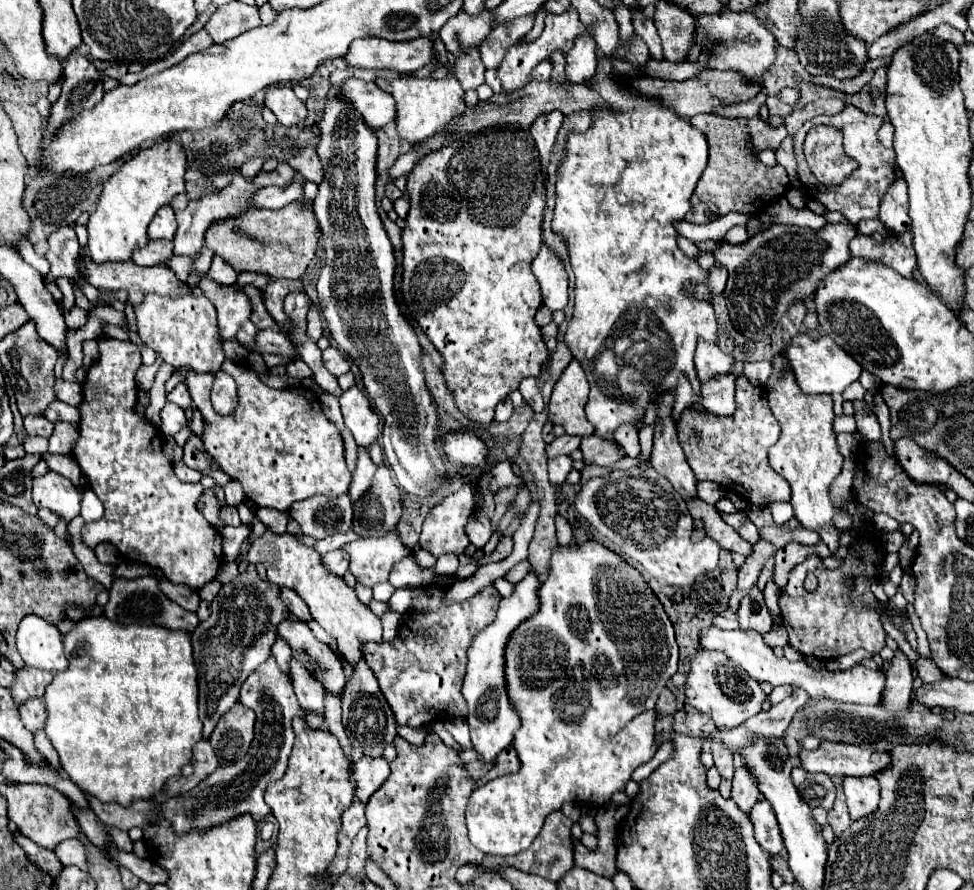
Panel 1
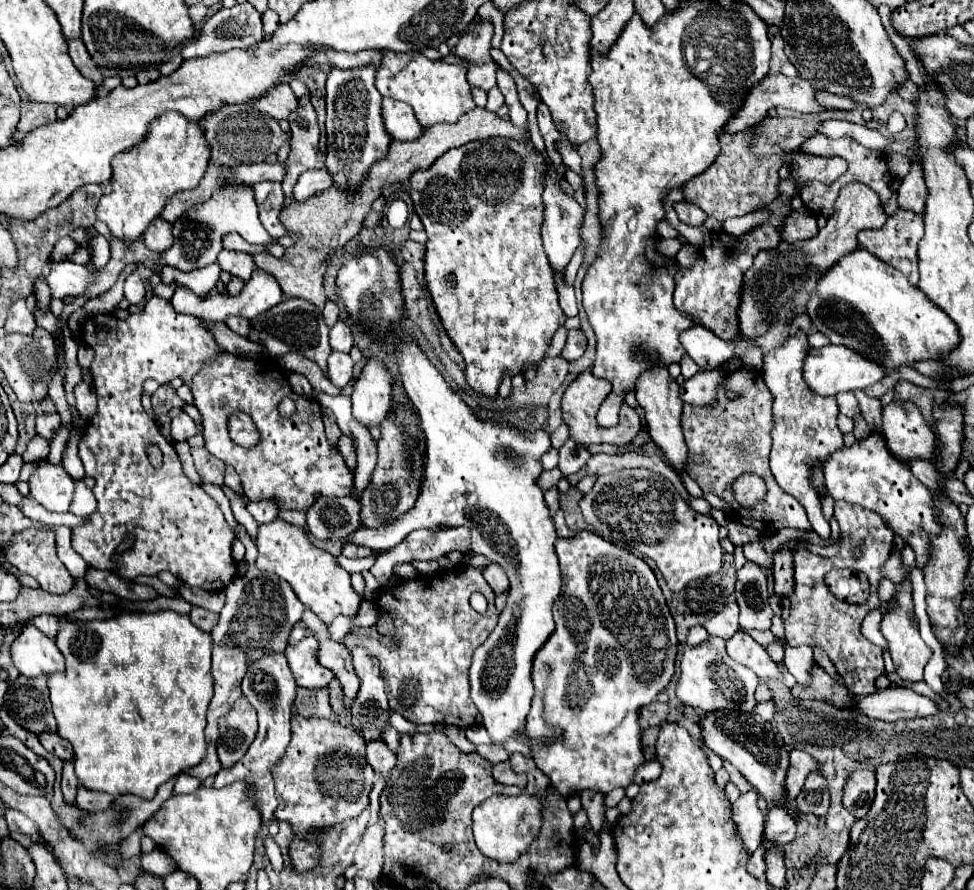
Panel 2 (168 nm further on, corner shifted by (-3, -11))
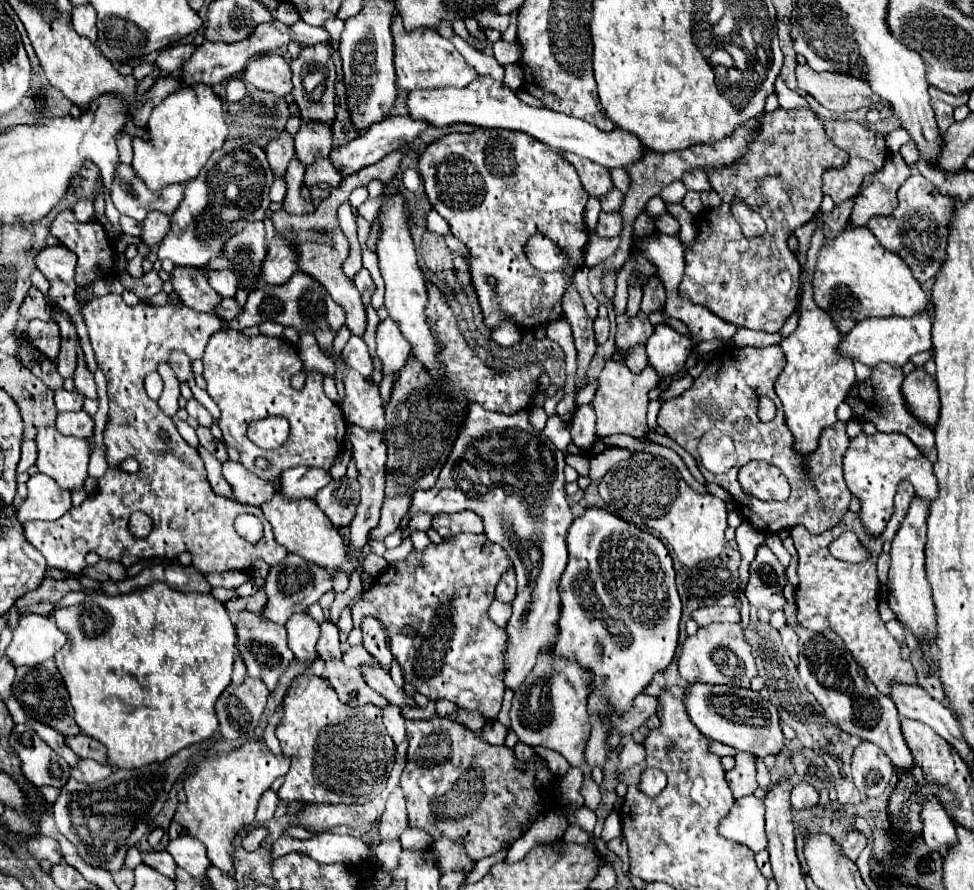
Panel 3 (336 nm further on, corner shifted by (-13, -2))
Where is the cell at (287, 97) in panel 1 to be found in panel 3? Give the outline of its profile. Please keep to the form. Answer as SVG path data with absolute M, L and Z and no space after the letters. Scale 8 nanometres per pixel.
M277 54L249 60L247 68L243 70L243 80L257 86L259 90L273 92L277 98L285 98L293 88L289 62Z

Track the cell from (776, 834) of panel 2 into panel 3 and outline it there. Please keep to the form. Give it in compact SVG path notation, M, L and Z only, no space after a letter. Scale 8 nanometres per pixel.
M797 782L791 790L791 806L793 808L811 808L819 802L819 792L811 784Z

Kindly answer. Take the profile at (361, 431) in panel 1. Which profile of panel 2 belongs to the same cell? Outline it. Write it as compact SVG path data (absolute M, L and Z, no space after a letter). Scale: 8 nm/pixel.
M377 361L363 367L357 383L353 385L353 417L367 429L379 427L391 409L391 377Z

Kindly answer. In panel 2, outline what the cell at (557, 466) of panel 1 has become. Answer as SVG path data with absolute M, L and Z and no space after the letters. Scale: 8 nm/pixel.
M567 439L567 443L559 449L559 469L565 477L577 473L589 459L589 453L585 447L577 445L573 439Z

